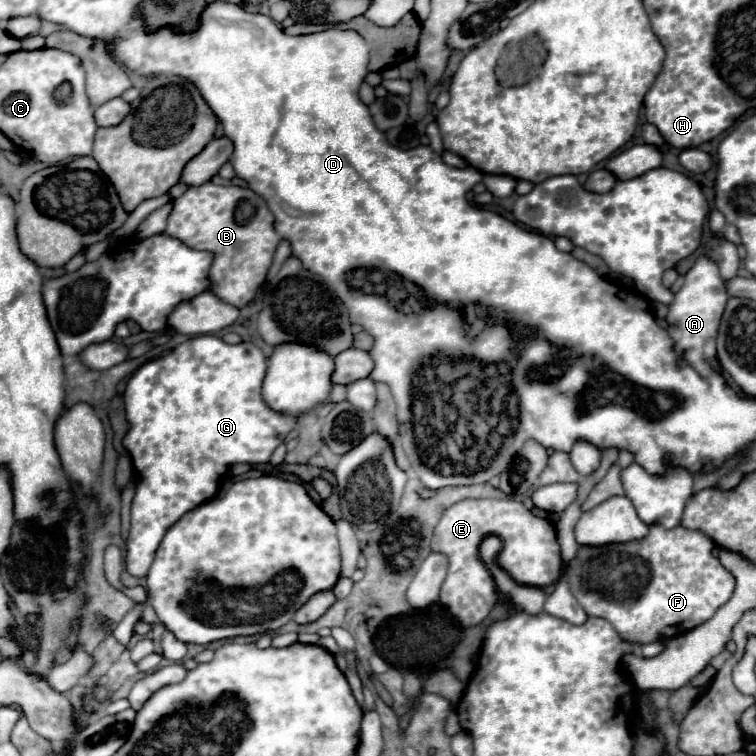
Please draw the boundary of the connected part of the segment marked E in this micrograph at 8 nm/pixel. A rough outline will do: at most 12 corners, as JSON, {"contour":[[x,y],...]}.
{"contour":[[464,499],[432,551],[448,559],[440,603],[466,627],[496,601],[486,535],[520,585],[558,581],[554,527],[520,501]]}

